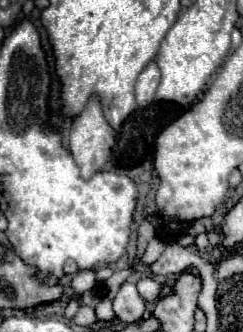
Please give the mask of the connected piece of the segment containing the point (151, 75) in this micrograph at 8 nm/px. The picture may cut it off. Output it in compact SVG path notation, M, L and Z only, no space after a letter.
M152 60L136 80L136 100L140 106L148 106L156 98L156 88L160 84L160 68Z

